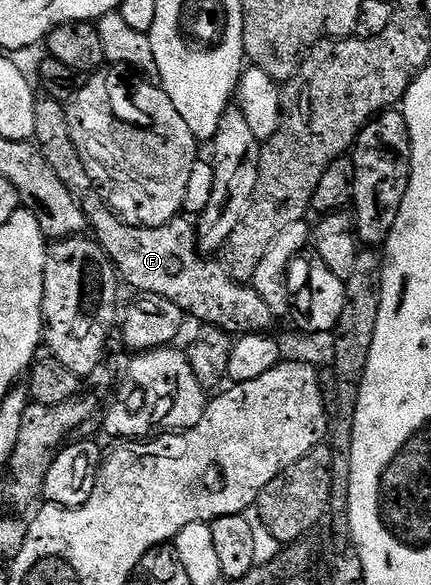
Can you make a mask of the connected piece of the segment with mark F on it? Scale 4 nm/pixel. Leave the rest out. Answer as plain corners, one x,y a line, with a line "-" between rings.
43,92
37,93
34,128
35,144
40,147
50,168
58,174
58,179
64,181
66,188
78,196
79,206
84,210
91,233
108,254
116,267
119,281
125,287
133,286
140,294
166,296
166,300
174,300
174,304
178,304
178,308
182,308
189,319
197,318
197,323
217,326
233,336
263,334
272,330
274,315
266,300
262,300
262,296
258,296
251,285
237,282
223,261
209,260
201,255
197,227
193,223
191,226
187,217
177,216
158,228
128,226
120,221
101,191
100,195
98,191
84,186
89,167
72,142
65,103

